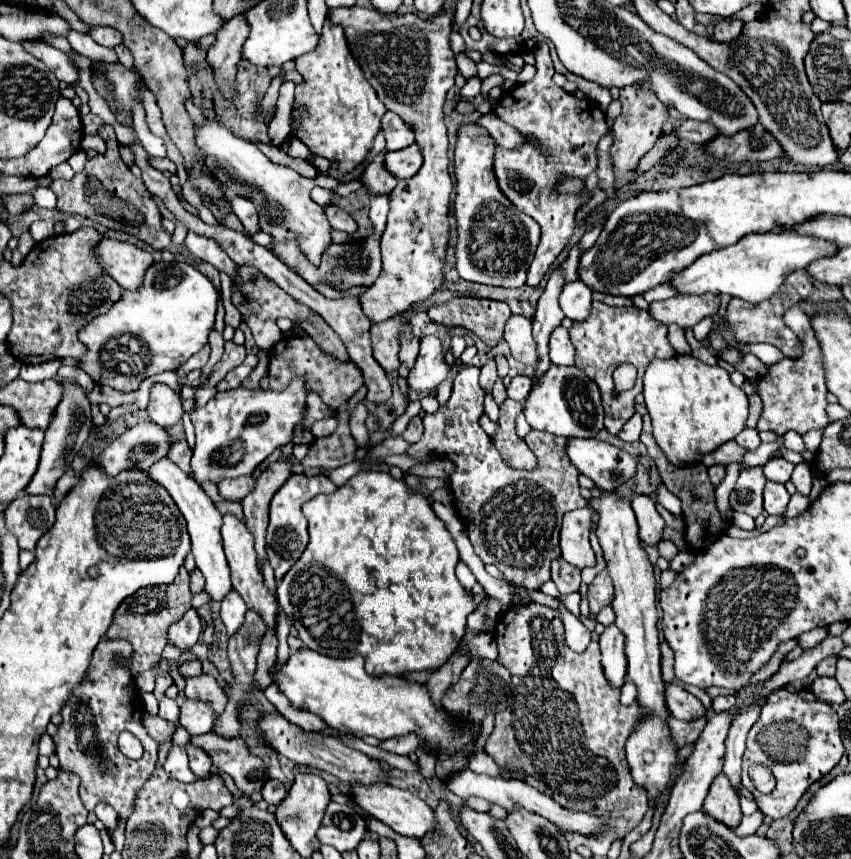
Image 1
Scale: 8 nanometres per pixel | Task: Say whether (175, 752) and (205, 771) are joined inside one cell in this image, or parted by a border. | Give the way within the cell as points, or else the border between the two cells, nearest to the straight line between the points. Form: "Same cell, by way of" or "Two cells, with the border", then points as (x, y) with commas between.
Two cells, with the border (186, 747), (189, 758), (189, 767), (191, 768), (191, 771), (196, 775), (197, 779)

